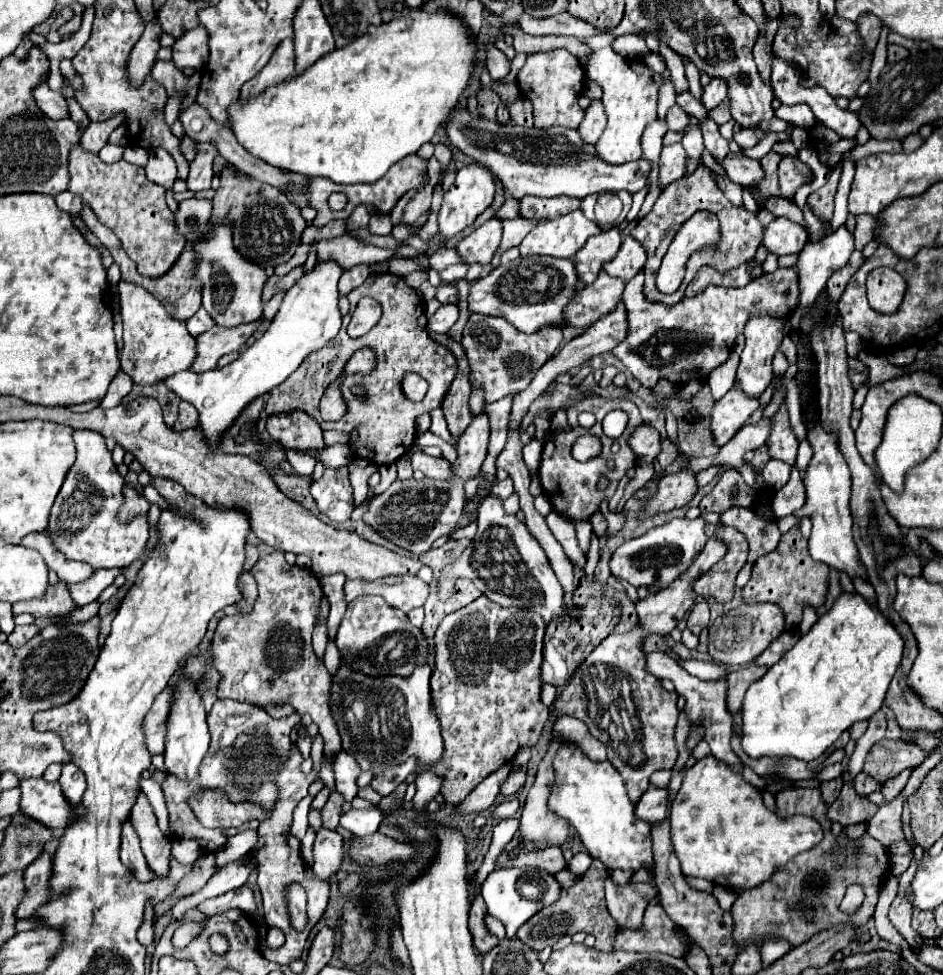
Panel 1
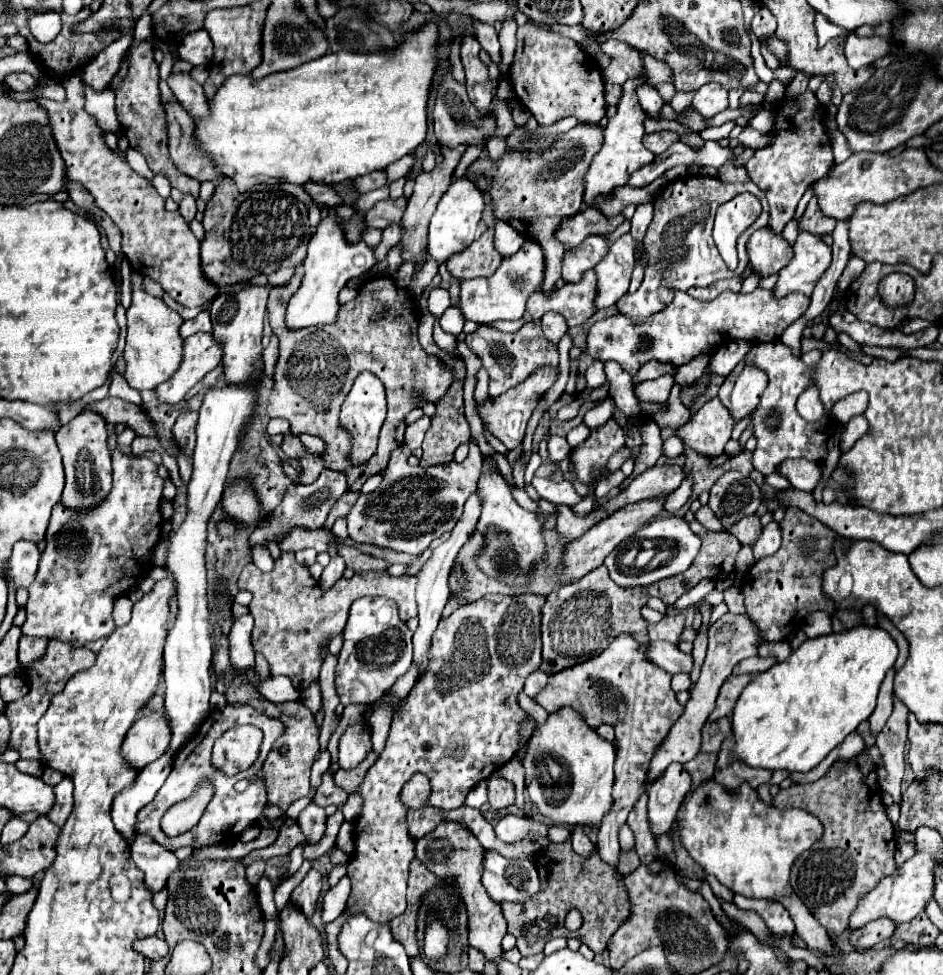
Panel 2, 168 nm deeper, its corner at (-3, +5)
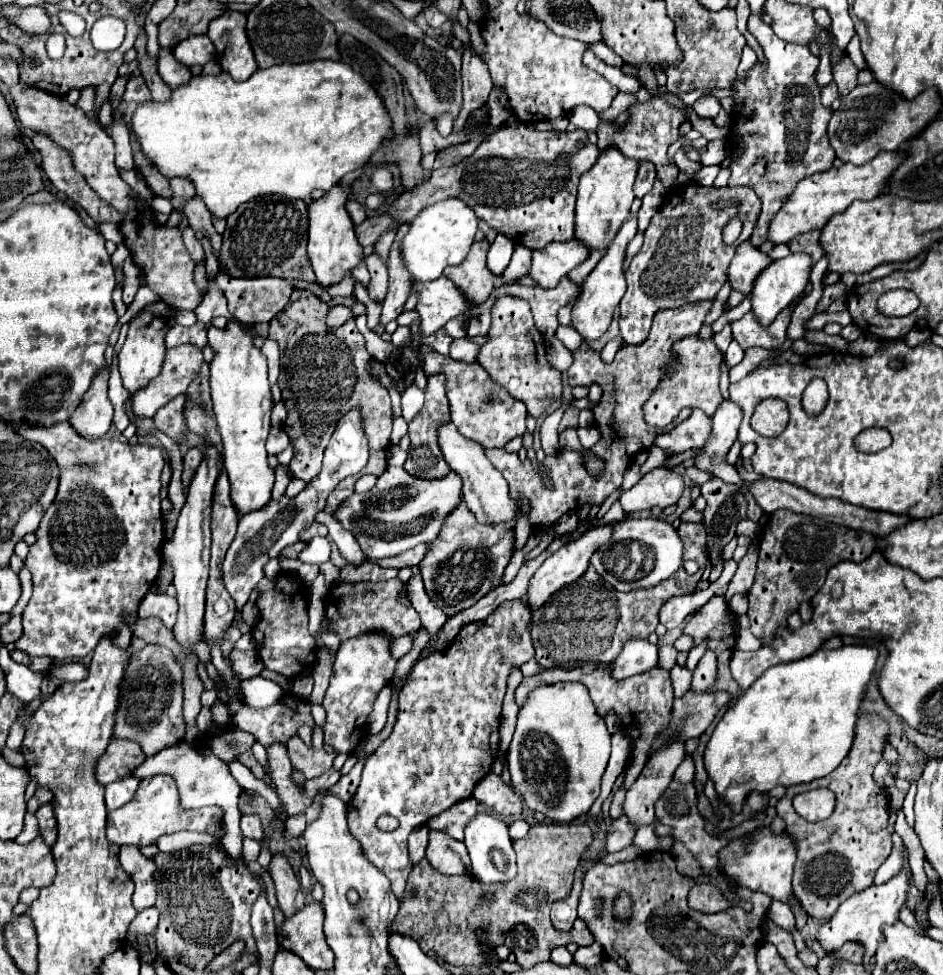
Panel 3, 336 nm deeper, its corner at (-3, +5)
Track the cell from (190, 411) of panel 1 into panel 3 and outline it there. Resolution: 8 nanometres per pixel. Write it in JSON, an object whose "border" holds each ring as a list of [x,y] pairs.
{"border":[[[191,446],[191,448],[187,450],[187,454],[185,454],[185,458],[183,458],[185,470],[183,470],[183,476],[181,476],[181,480],[183,480],[183,488],[185,488],[185,490],[189,488],[189,484],[191,484],[191,480],[193,480],[193,474],[195,474],[195,470],[199,468],[201,460],[203,460],[203,454],[199,452],[199,448]]]}

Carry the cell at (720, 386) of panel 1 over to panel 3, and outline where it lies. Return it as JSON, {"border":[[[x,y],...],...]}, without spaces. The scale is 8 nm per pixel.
{"border":[[[733,340],[733,342],[729,344],[725,356],[727,356],[727,364],[729,364],[729,366],[735,366],[735,364],[739,364],[739,362],[743,360],[743,350],[741,350],[741,346]]]}

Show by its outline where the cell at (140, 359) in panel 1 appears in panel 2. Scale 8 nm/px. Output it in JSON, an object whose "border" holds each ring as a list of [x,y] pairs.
{"border":[[[131,272],[131,288],[133,302],[127,308],[127,344],[125,344],[125,380],[135,390],[149,390],[169,380],[181,360],[183,360],[183,338],[179,336],[179,324],[183,318],[171,310],[161,298],[155,298],[143,292],[143,276],[139,272]]]}

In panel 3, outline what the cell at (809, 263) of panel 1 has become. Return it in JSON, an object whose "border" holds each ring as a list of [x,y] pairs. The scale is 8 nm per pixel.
{"border":[[[789,254],[787,258],[775,260],[771,262],[767,268],[763,268],[759,272],[759,276],[753,282],[753,290],[751,290],[751,312],[755,316],[755,320],[761,326],[769,326],[775,316],[795,298],[799,296],[807,282],[809,282],[809,272],[811,272],[811,258],[803,256],[803,254]]]}

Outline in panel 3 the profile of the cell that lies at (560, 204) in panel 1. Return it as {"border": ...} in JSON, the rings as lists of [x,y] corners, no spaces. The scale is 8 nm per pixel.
{"border":[[[533,124],[517,128],[501,128],[487,136],[471,160],[449,168],[433,170],[429,182],[411,192],[404,192],[391,206],[391,212],[367,218],[355,226],[361,246],[375,244],[383,232],[397,222],[411,222],[425,206],[447,198],[469,200],[477,218],[485,220],[493,230],[523,244],[527,248],[545,248],[551,242],[569,242],[575,232],[575,196],[581,174],[585,174],[599,158],[599,148],[589,142],[585,130],[575,132],[539,132]]]}

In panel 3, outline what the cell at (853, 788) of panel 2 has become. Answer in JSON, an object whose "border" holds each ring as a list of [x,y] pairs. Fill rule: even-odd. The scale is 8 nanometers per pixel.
{"border":[[[863,714],[857,718],[855,732],[857,732],[857,736],[855,736],[851,752],[847,754],[847,760],[843,760],[843,764],[839,764],[839,768],[835,768],[835,772],[831,772],[831,776],[825,776],[823,780],[813,780],[811,784],[799,784],[799,788],[789,788],[787,794],[777,804],[777,814],[785,820],[787,834],[795,840],[795,848],[797,848],[797,860],[795,860],[795,872],[793,872],[793,892],[809,916],[823,918],[823,920],[829,920],[837,912],[841,902],[845,902],[849,896],[869,888],[877,868],[887,860],[887,856],[891,852],[891,832],[889,832],[889,822],[887,822],[889,820],[889,800],[887,800],[885,790],[879,788],[877,782],[873,780],[873,768],[883,758],[883,748],[887,744],[887,736],[889,736],[889,724],[879,714]],[[821,786],[835,792],[837,806],[835,806],[835,812],[827,820],[809,824],[793,810],[791,802],[793,802],[793,796],[813,790],[813,788],[821,788]]]}

